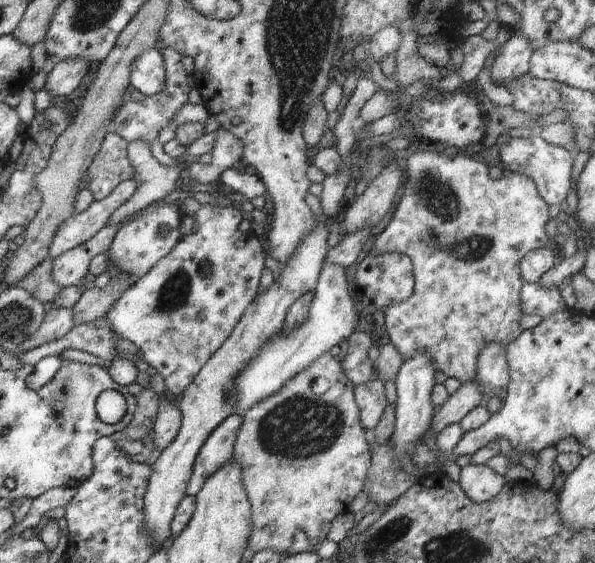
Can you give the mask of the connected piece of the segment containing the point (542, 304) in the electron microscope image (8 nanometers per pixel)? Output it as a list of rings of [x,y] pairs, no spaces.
[[[539,282],[527,284],[521,288],[521,312],[523,315],[541,316],[545,319],[567,308],[561,297],[561,287],[543,288]]]

